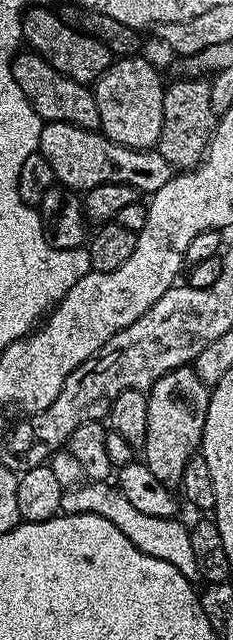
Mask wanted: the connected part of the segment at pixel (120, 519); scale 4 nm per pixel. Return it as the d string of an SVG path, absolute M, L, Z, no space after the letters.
M89 481L64 490L61 495L61 513L103 515L103 519L111 519L111 523L115 523L115 527L119 527L119 531L123 531L123 535L127 535L127 539L131 539L131 543L135 543L135 547L139 547L143 555L151 555L155 559L163 559L163 563L171 563L189 581L201 581L199 566L195 563L195 554L191 547L190 526L184 525L181 519L143 515L143 511L136 509L121 494L116 484Z

